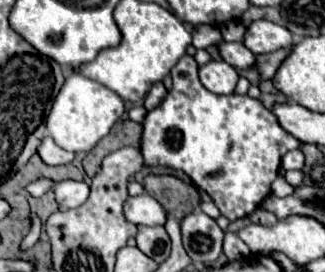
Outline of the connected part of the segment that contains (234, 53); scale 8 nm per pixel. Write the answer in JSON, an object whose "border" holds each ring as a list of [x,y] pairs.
{"border":[[[219,42],[217,50],[221,54],[221,58],[235,66],[235,68],[253,68],[255,66],[255,56],[251,52],[247,52],[247,48],[241,42]]]}

